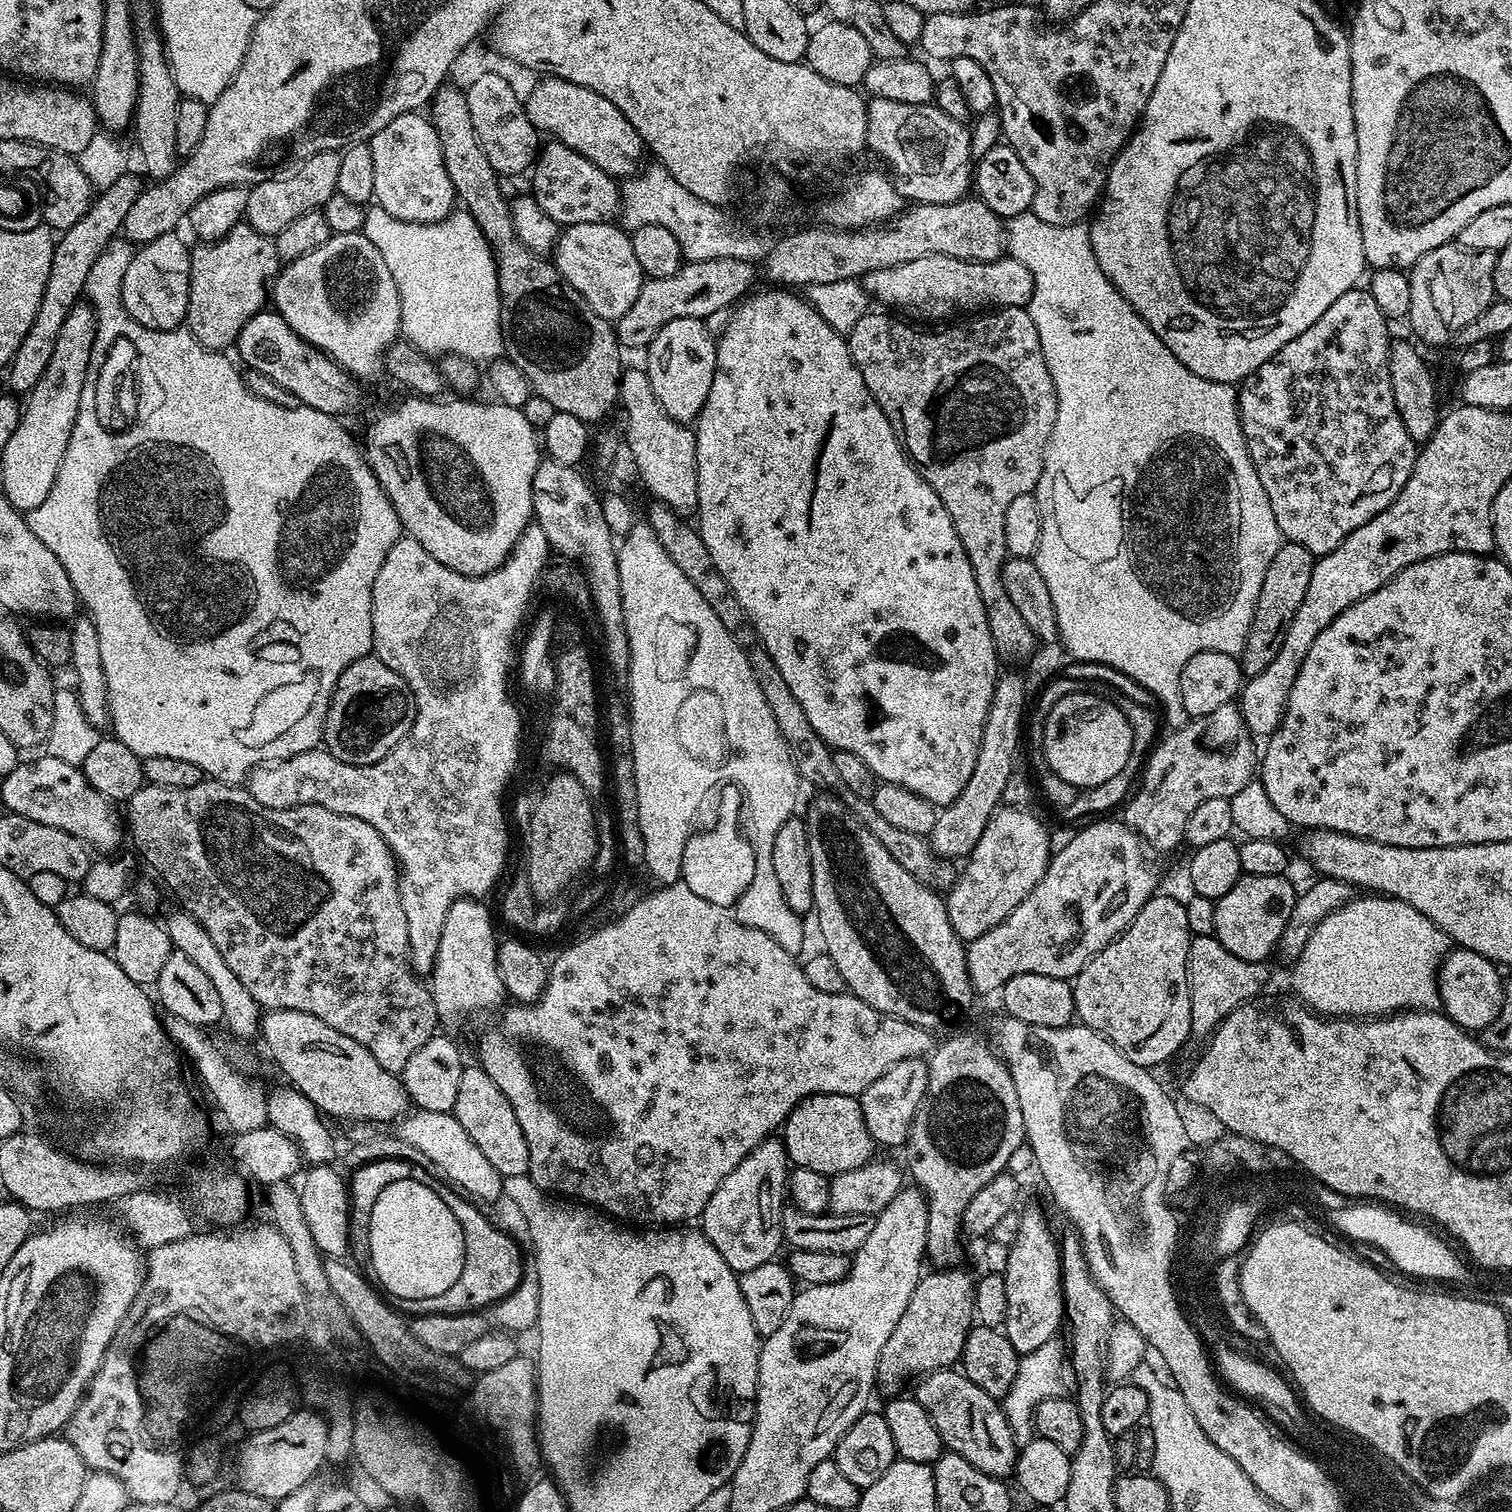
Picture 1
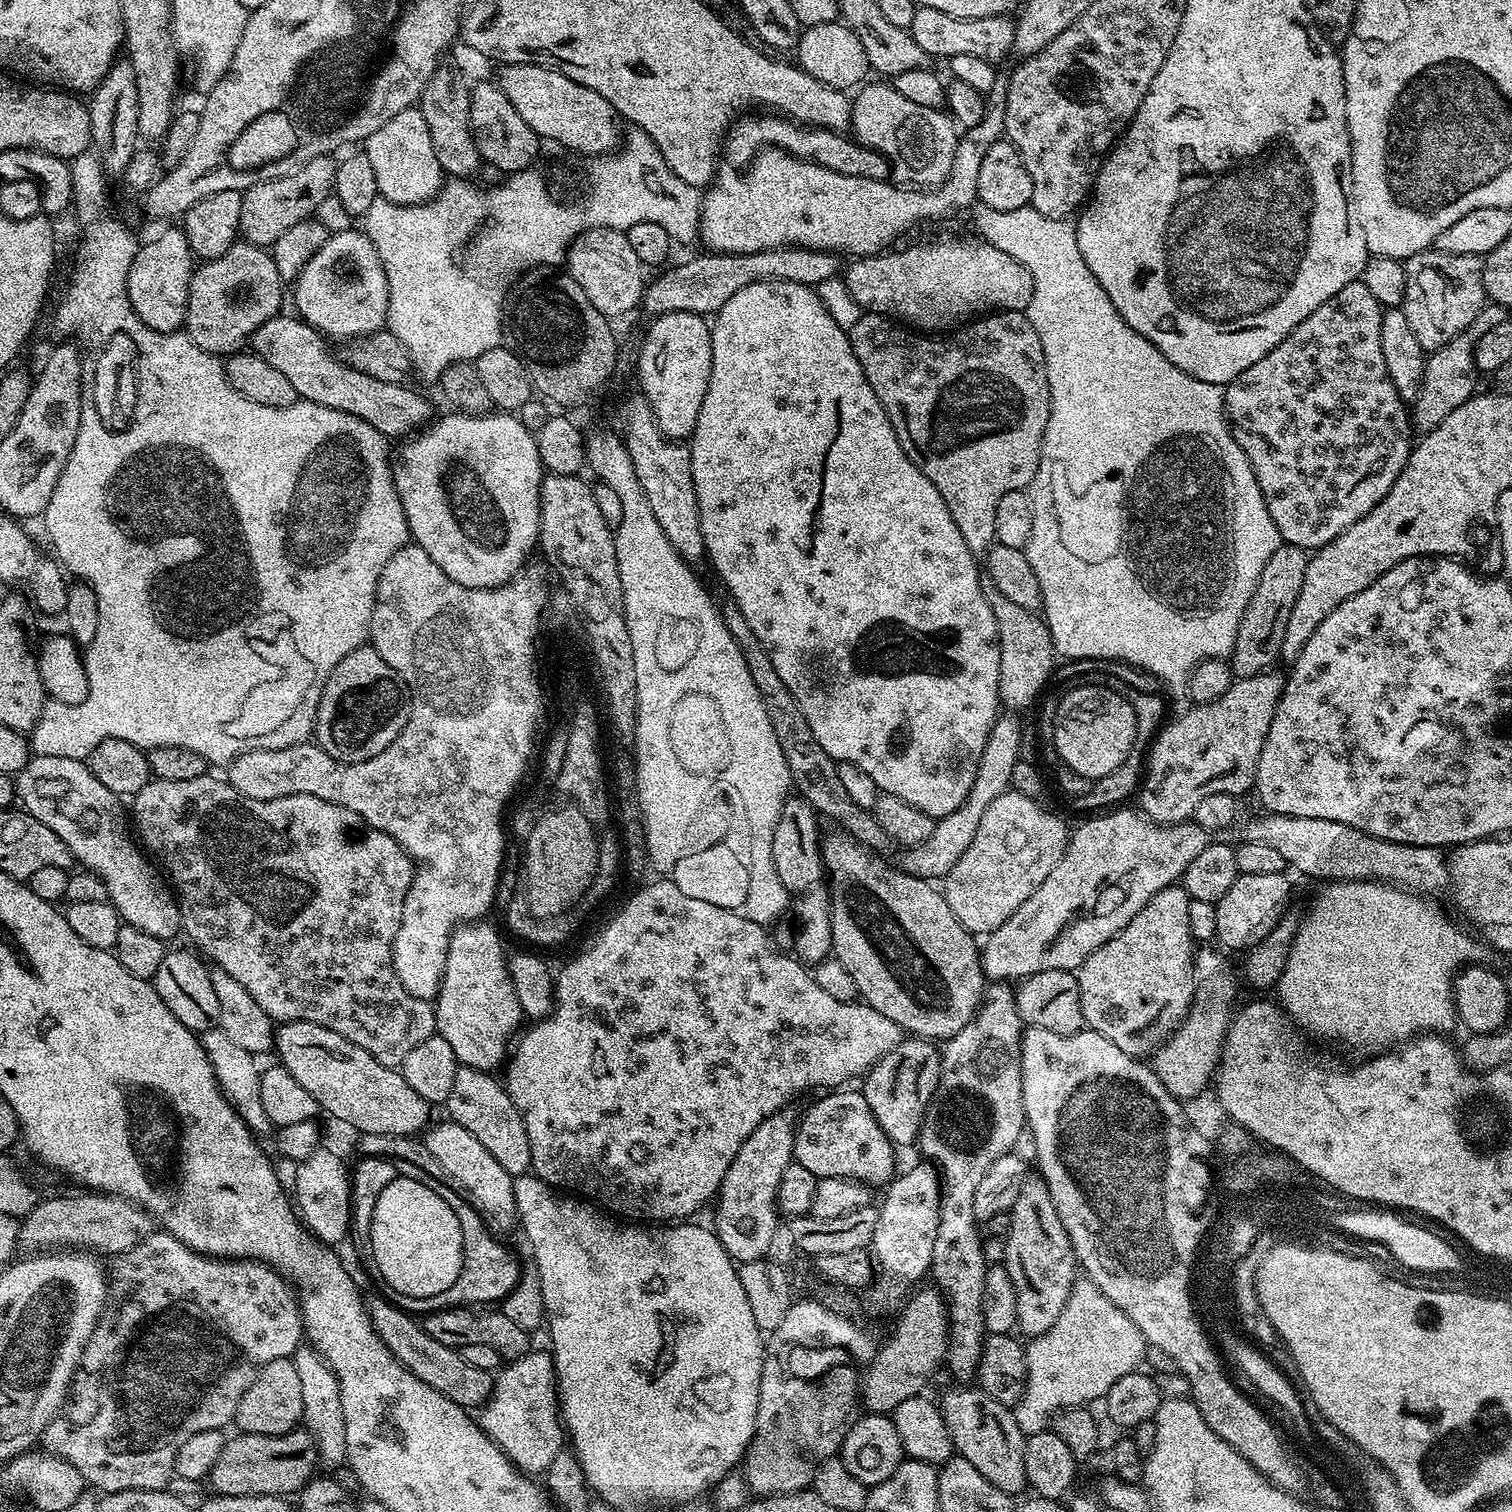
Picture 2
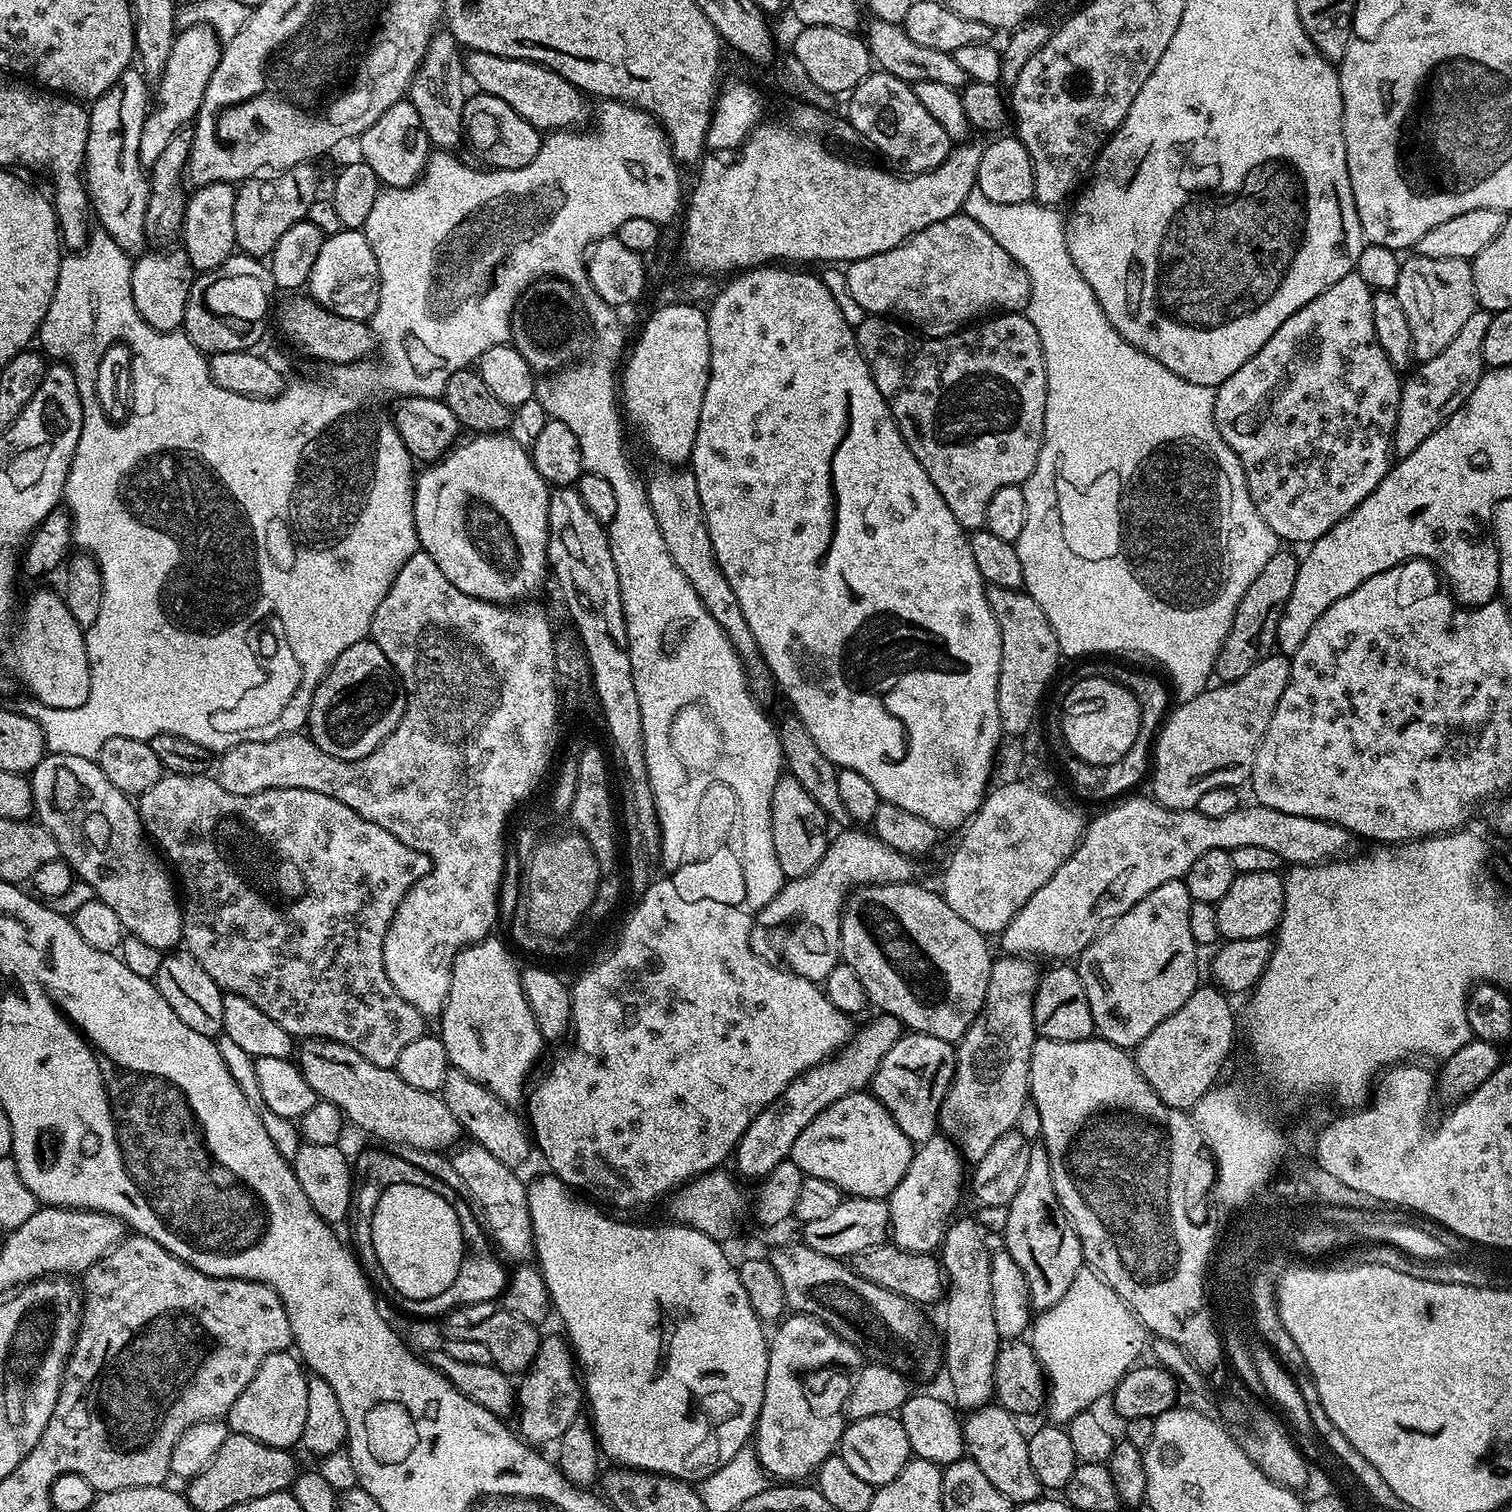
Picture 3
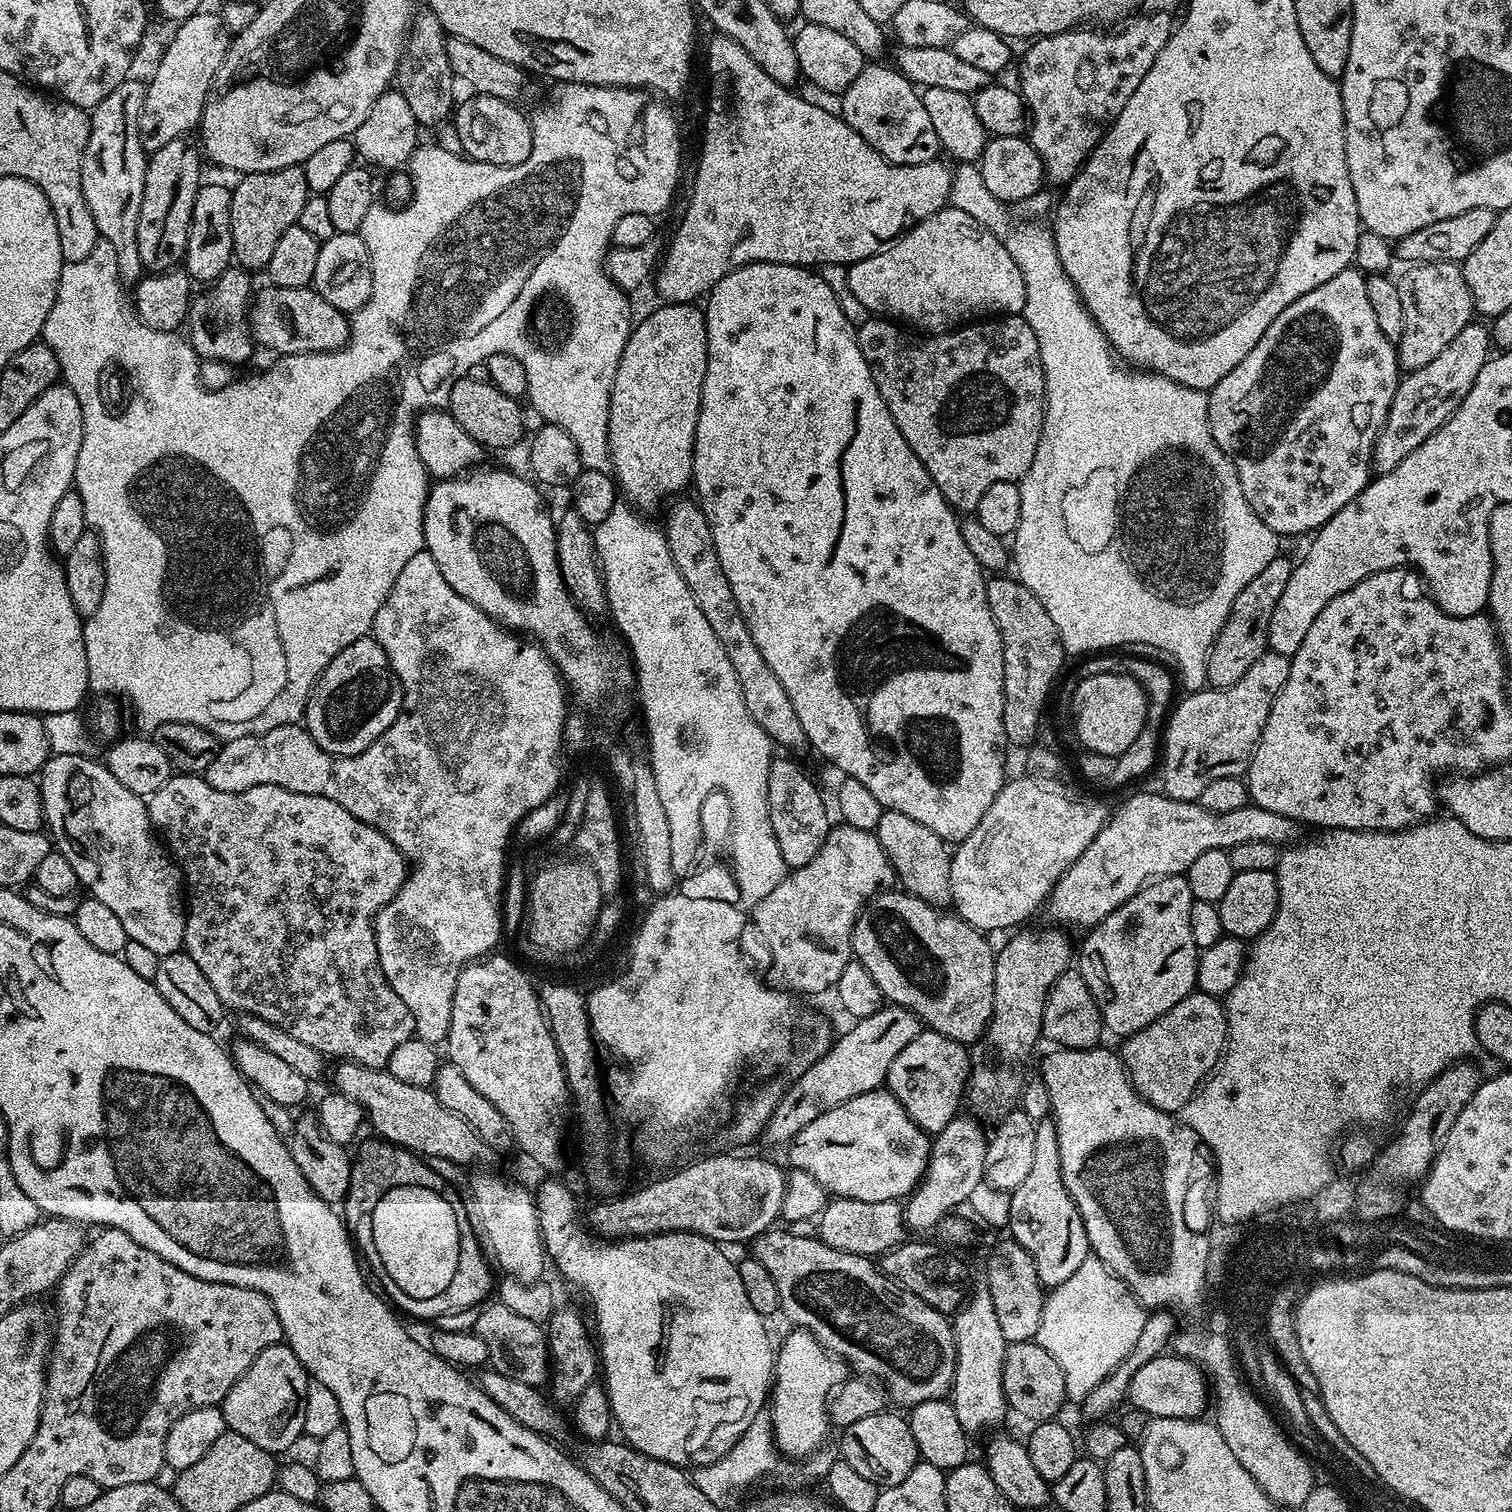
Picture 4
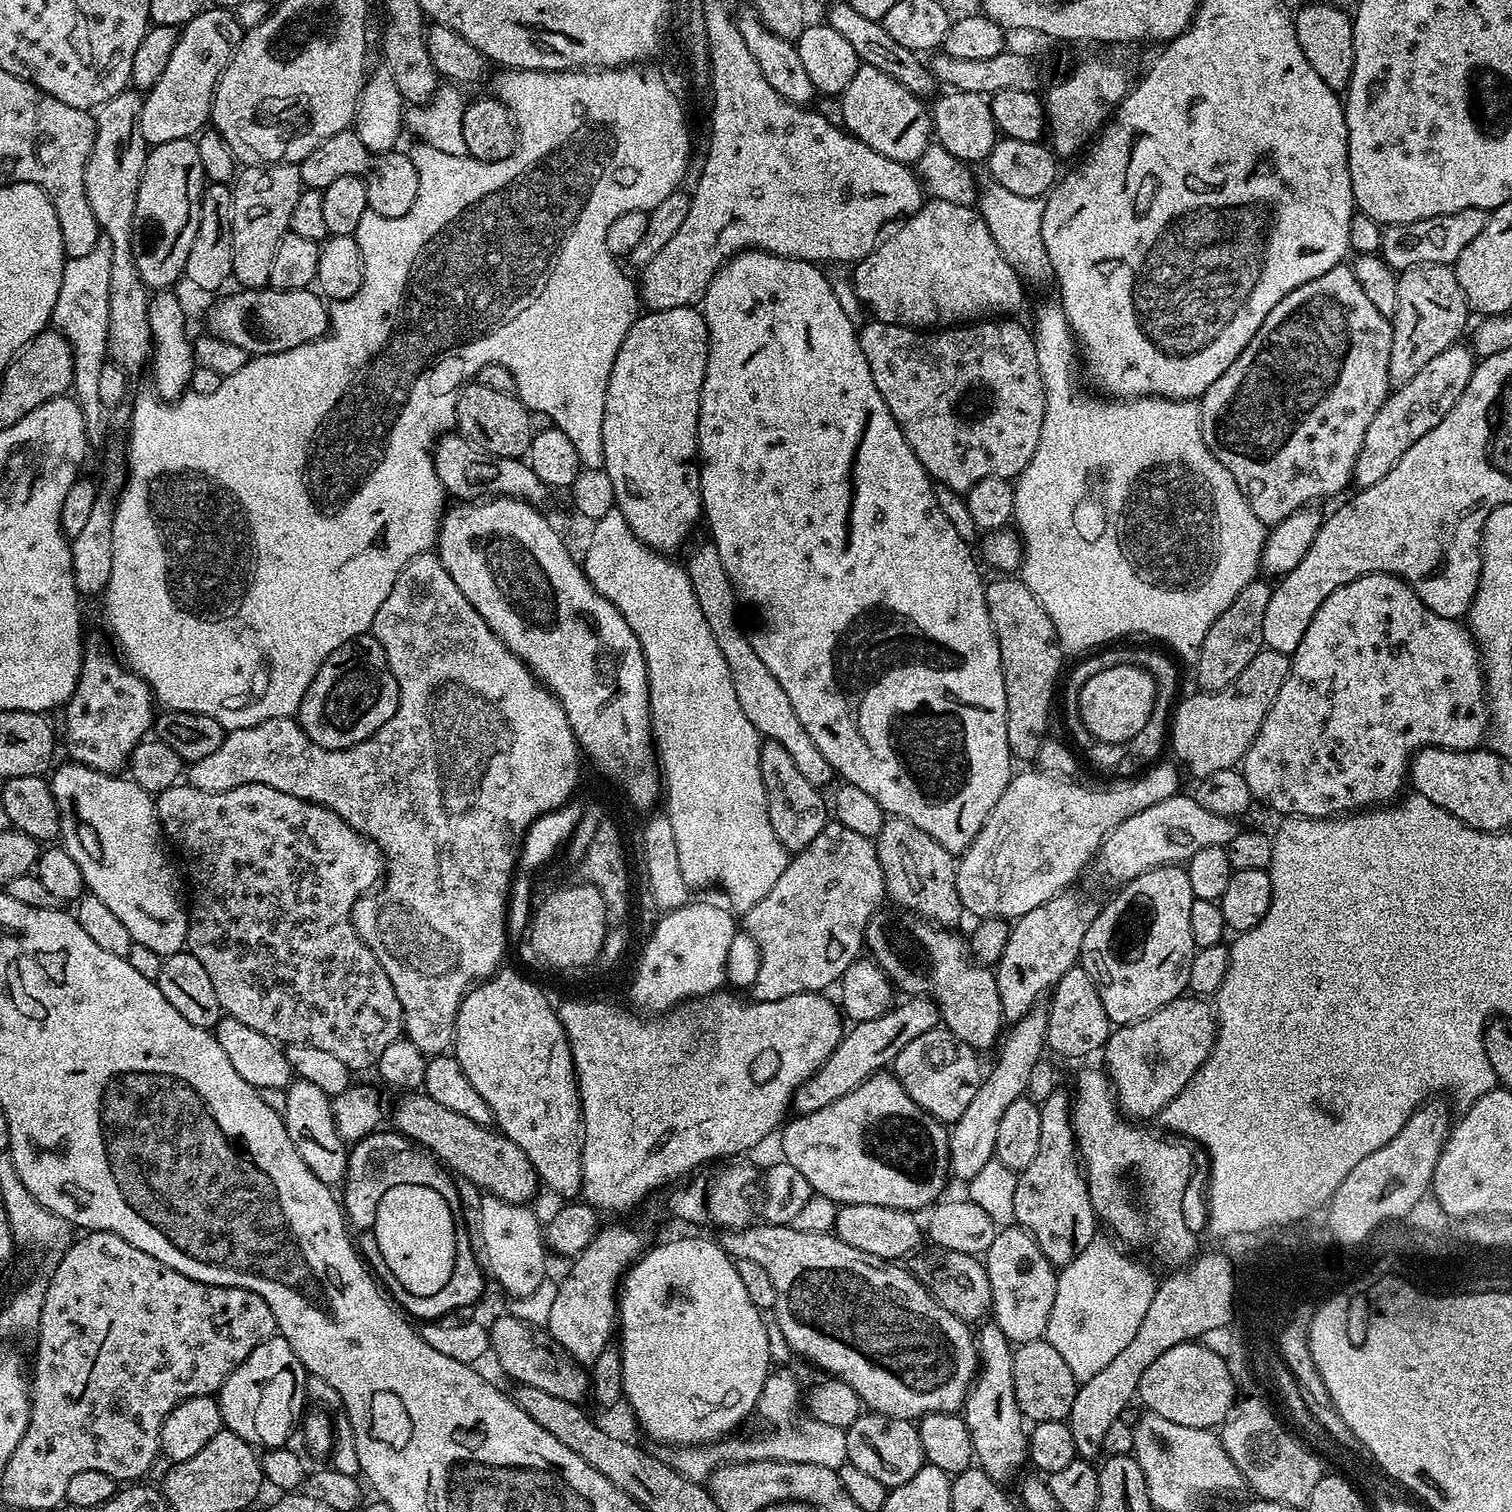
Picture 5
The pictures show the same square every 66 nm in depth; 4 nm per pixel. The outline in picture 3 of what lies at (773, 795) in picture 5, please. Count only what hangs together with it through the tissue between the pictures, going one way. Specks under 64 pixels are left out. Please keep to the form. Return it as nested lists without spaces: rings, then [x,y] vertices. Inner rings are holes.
[[[787,774],[781,775],[780,781],[774,786],[770,822],[774,854],[778,858],[778,866],[782,866],[785,881],[800,879],[810,874],[826,854],[830,843],[830,821],[822,806],[818,806],[818,802],[814,802],[814,798],[810,798],[810,794],[802,790],[798,778]]]

